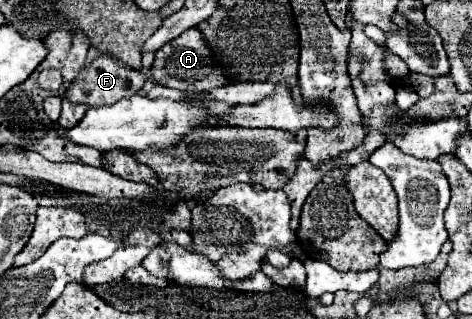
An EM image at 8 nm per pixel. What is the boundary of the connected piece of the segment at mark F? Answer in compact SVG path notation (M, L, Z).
M100 54L96 60L92 60L90 66L86 66L82 70L82 74L70 82L68 90L66 90L66 98L72 104L86 104L88 108L98 108L98 106L110 106L116 104L122 98L130 98L134 94L138 94L142 90L146 82L146 74L140 70L134 70L122 62L118 62L116 58L108 56L108 54Z

